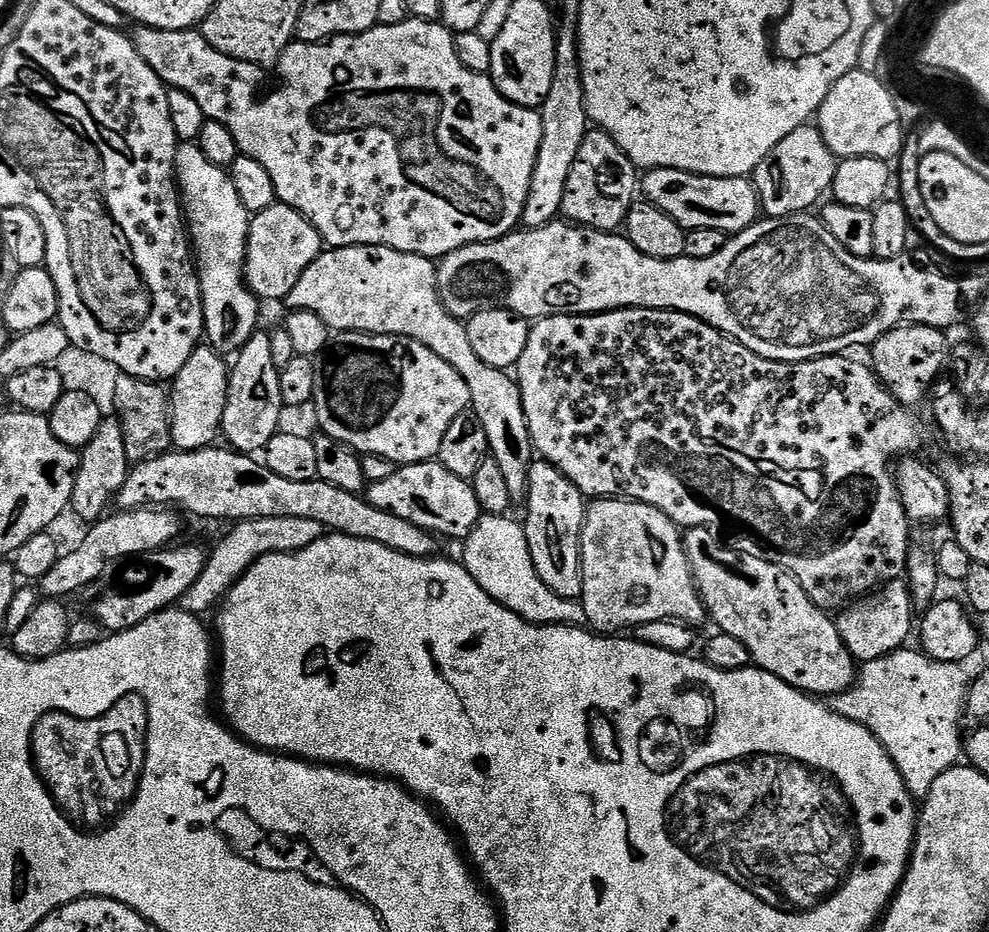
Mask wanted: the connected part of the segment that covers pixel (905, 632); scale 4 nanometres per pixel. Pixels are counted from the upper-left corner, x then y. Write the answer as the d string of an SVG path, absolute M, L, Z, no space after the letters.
M903 579L892 580L879 590L847 605L835 617L836 629L857 662L877 660L905 647L904 639L914 632L912 592Z

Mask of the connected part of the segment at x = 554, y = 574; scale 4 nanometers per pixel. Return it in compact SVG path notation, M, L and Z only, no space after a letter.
M537 459L528 471L528 495L526 505L528 513L522 516L526 542L530 546L530 558L534 558L534 570L554 594L567 600L580 600L584 595L584 579L580 573L580 535L584 529L584 514L586 511L586 498L560 471L547 464L544 460Z

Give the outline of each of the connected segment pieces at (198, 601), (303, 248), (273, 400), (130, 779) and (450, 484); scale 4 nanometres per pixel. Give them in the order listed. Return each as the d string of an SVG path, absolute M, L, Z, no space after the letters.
M268 518L244 520L235 523L233 528L213 549L209 551L206 566L198 581L186 590L180 599L179 607L192 615L204 616L212 606L219 605L229 590L240 580L242 574L260 557L272 552L291 552L305 549L326 534L320 522L308 518Z
M279 202L255 213L248 225L248 249L244 278L256 299L287 301L294 282L320 257L322 241L318 230L301 212Z
M267 331L253 332L246 346L235 353L236 365L228 374L228 405L222 414L222 436L229 449L245 454L263 453L265 446L281 431L280 415L286 412L282 402L280 370L274 366L271 338Z
M132 690L129 696L121 695L111 710L92 720L80 720L65 712L47 712L32 732L32 759L60 811L73 824L96 830L115 820L135 800L140 787L140 774L144 770L147 743L148 707L140 695Z
M439 462L397 467L390 478L367 485L366 499L378 510L406 518L437 537L453 536L457 542L463 541L475 530L482 515L471 483L458 478L458 474L450 474L450 470L446 470L446 466Z

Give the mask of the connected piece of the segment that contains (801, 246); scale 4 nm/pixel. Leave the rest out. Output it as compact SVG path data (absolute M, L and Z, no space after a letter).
M816 214L760 218L744 231L735 233L729 239L727 246L718 250L718 254L714 254L714 258L706 258L705 260L691 260L686 255L680 256L677 260L650 258L639 252L628 241L627 235L616 232L599 232L593 228L582 228L578 224L567 222L553 222L541 228L509 232L500 240L488 240L484 244L471 244L465 248L454 250L439 261L436 269L436 289L449 314L465 322L482 310L498 310L499 308L513 312L515 316L521 316L523 320L529 322L535 322L547 316L591 316L594 312L615 312L617 308L663 308L673 312L684 312L687 316L693 316L706 322L711 328L717 328L719 332L729 336L732 340L736 340L742 346L746 346L754 354L767 360L781 360L787 364L797 364L803 360L816 360L819 356L844 354L852 350L848 348L854 347L855 344L871 346L890 330L903 328L906 324L925 324L931 328L949 330L948 328L954 327L963 318L964 288L954 277L943 276L940 272L931 272L928 268L919 268L914 261L908 260L909 258L899 260L878 260L875 258L863 260L858 258L854 254L850 254L850 250L846 250L846 246L842 246L842 242L838 242L838 238L834 238L834 234L830 234L830 230L826 230L823 219L819 215L812 215Z

